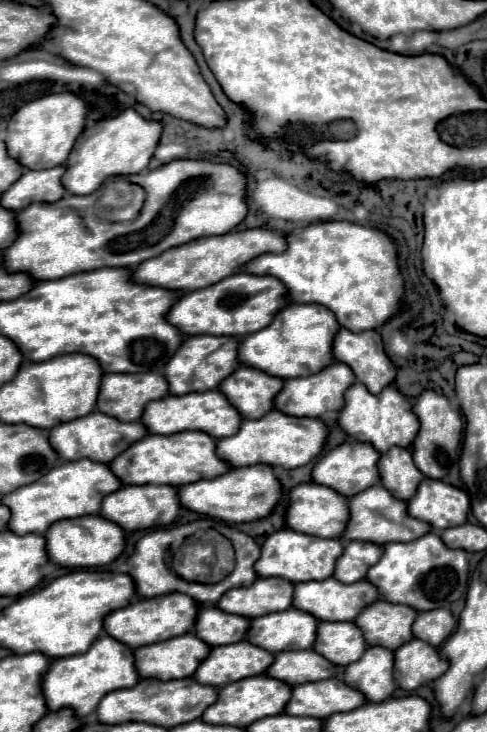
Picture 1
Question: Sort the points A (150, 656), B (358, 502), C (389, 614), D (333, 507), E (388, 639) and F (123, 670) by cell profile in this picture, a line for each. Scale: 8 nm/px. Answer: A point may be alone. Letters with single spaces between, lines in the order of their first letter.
A
B
C E
D
F

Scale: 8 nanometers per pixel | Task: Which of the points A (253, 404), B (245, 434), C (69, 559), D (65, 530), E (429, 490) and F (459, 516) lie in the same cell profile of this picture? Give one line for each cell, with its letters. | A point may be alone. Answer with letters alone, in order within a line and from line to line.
A
B
C D
E F

